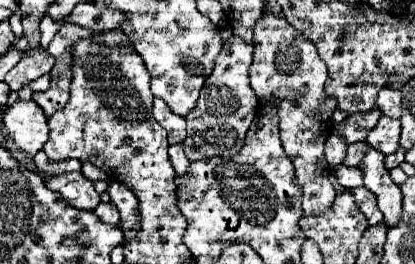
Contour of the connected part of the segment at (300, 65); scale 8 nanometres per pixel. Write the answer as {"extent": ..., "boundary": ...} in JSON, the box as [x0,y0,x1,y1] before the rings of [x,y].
{"extent":[251,16,335,214],"boundary":[[[261,16],[253,32],[253,64],[251,64],[251,88],[261,100],[281,100],[277,106],[281,142],[285,154],[291,158],[299,186],[303,190],[303,212],[321,214],[331,208],[335,200],[335,188],[329,182],[329,164],[323,156],[323,144],[333,132],[331,114],[335,112],[335,100],[325,94],[327,66],[317,54],[317,48],[291,28],[285,16]]]}

